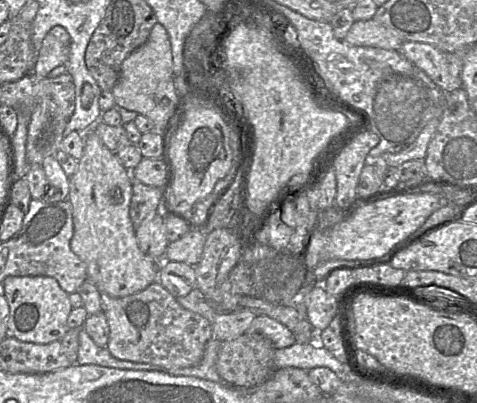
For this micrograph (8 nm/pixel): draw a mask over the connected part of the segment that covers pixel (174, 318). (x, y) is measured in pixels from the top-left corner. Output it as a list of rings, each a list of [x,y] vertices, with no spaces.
[[[158,280],[147,288],[123,297],[112,297],[100,292],[102,311],[107,317],[110,328],[107,348],[113,356],[122,360],[159,365],[162,369],[189,367],[203,358],[205,347],[212,338],[211,323],[203,316],[185,309]]]

